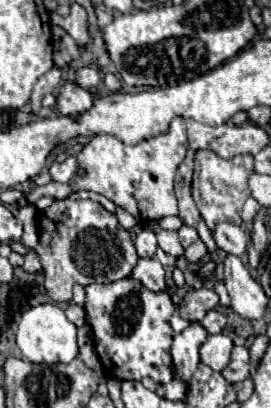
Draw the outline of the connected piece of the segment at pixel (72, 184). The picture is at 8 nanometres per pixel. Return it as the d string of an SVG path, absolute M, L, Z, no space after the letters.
M175 119L169 127L169 133L141 141L139 145L123 145L121 141L117 141L117 137L97 135L77 153L77 163L83 173L75 175L69 183L51 181L43 187L35 187L27 195L27 201L35 203L43 195L51 199L65 199L77 191L93 191L105 195L117 207L125 209L129 215L137 219L139 225L151 231L159 231L159 221L163 217L179 215L177 199L173 193L173 179L177 167L185 159L185 153L187 153L187 133L183 119Z

